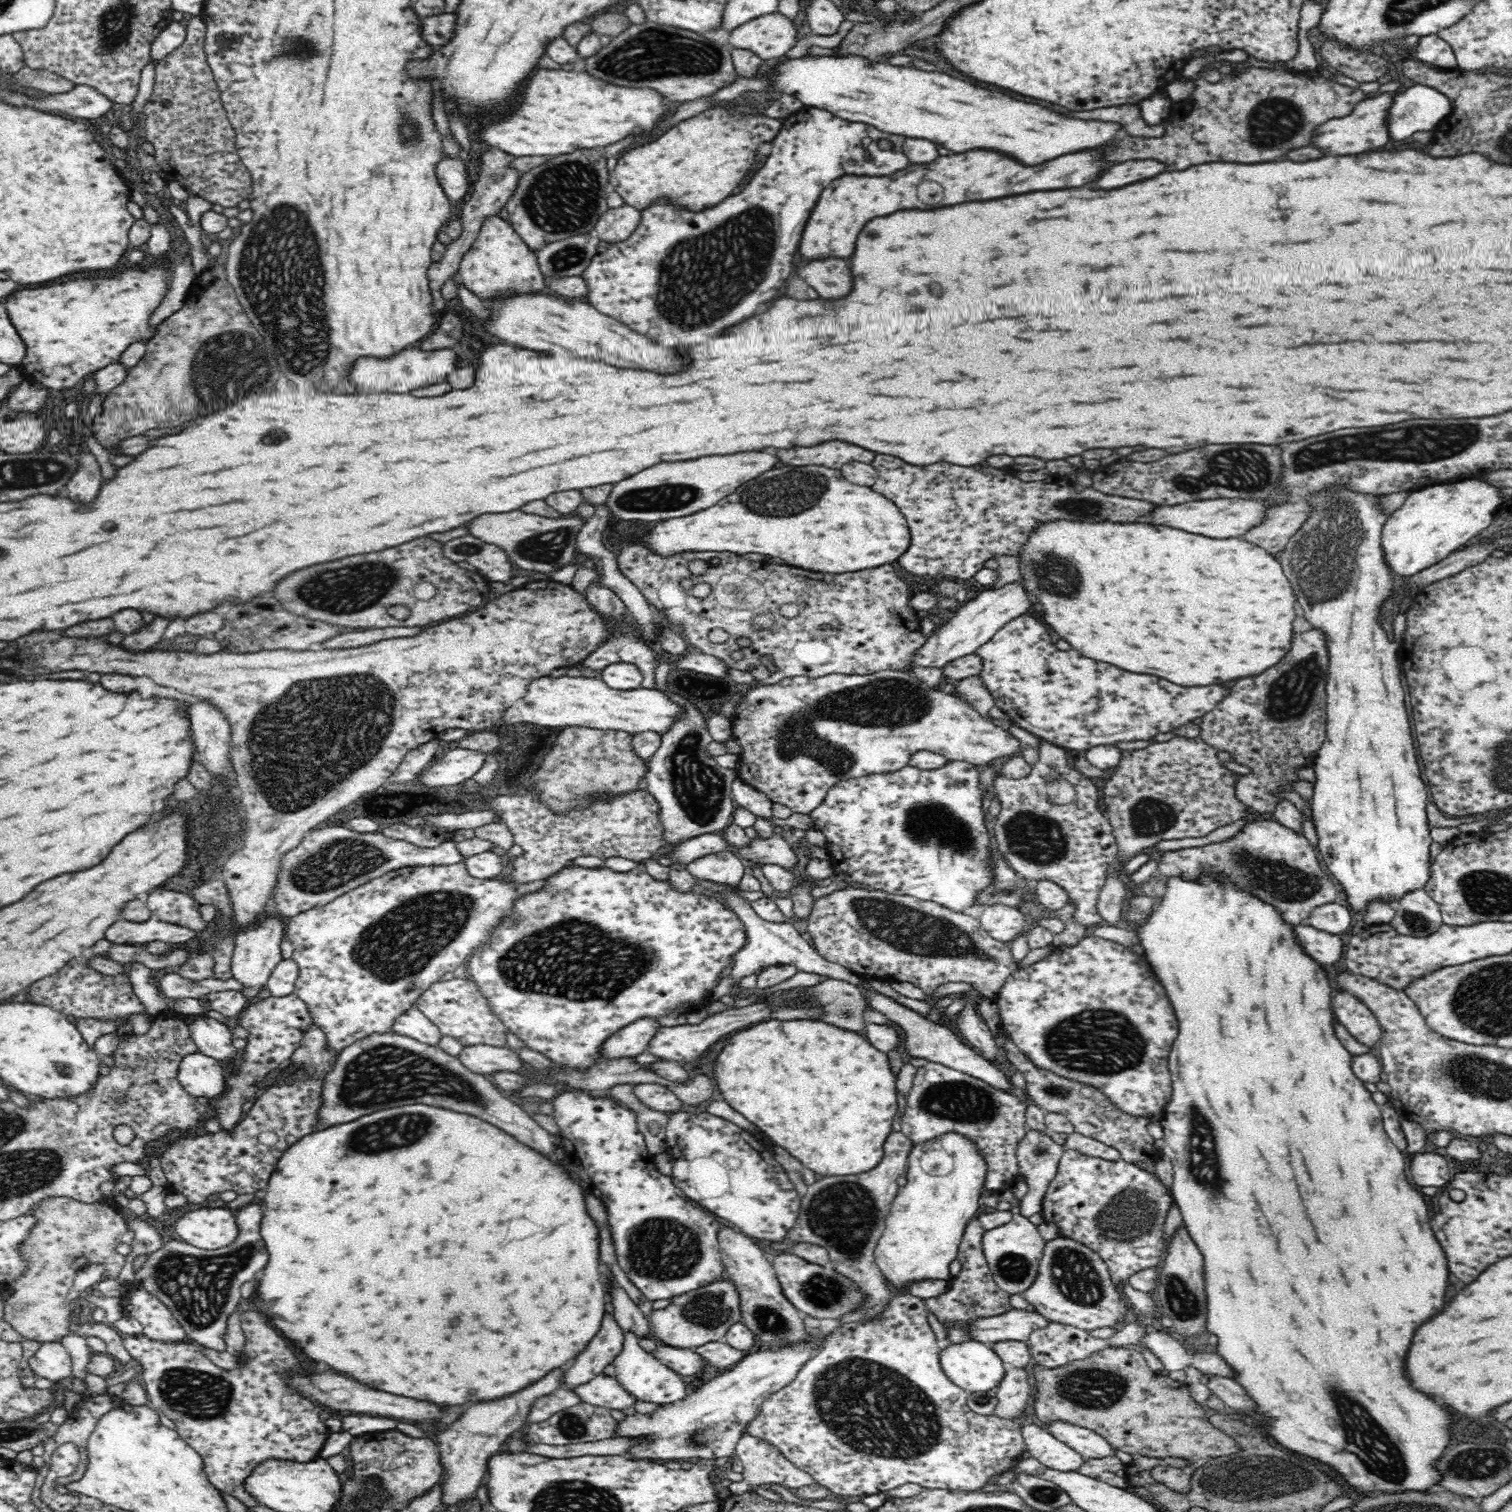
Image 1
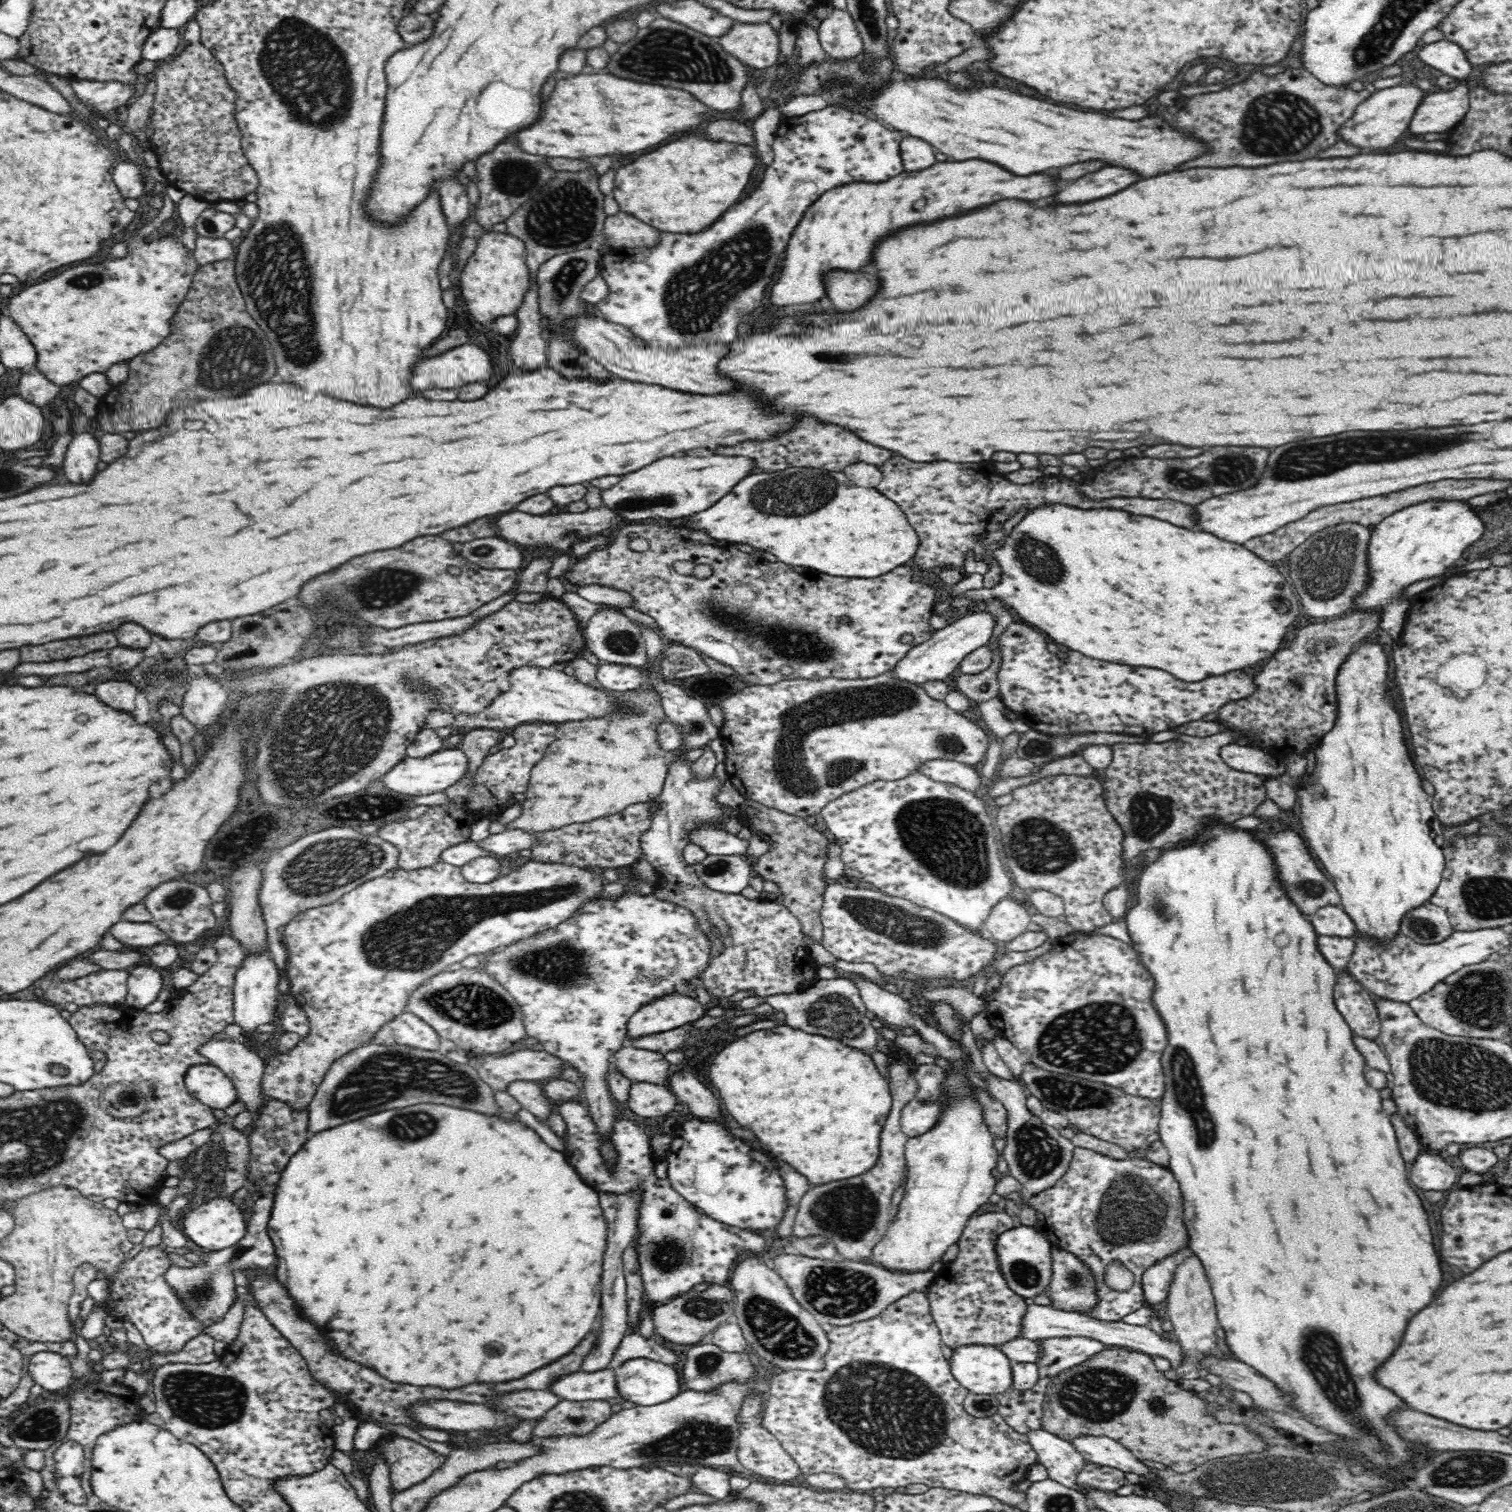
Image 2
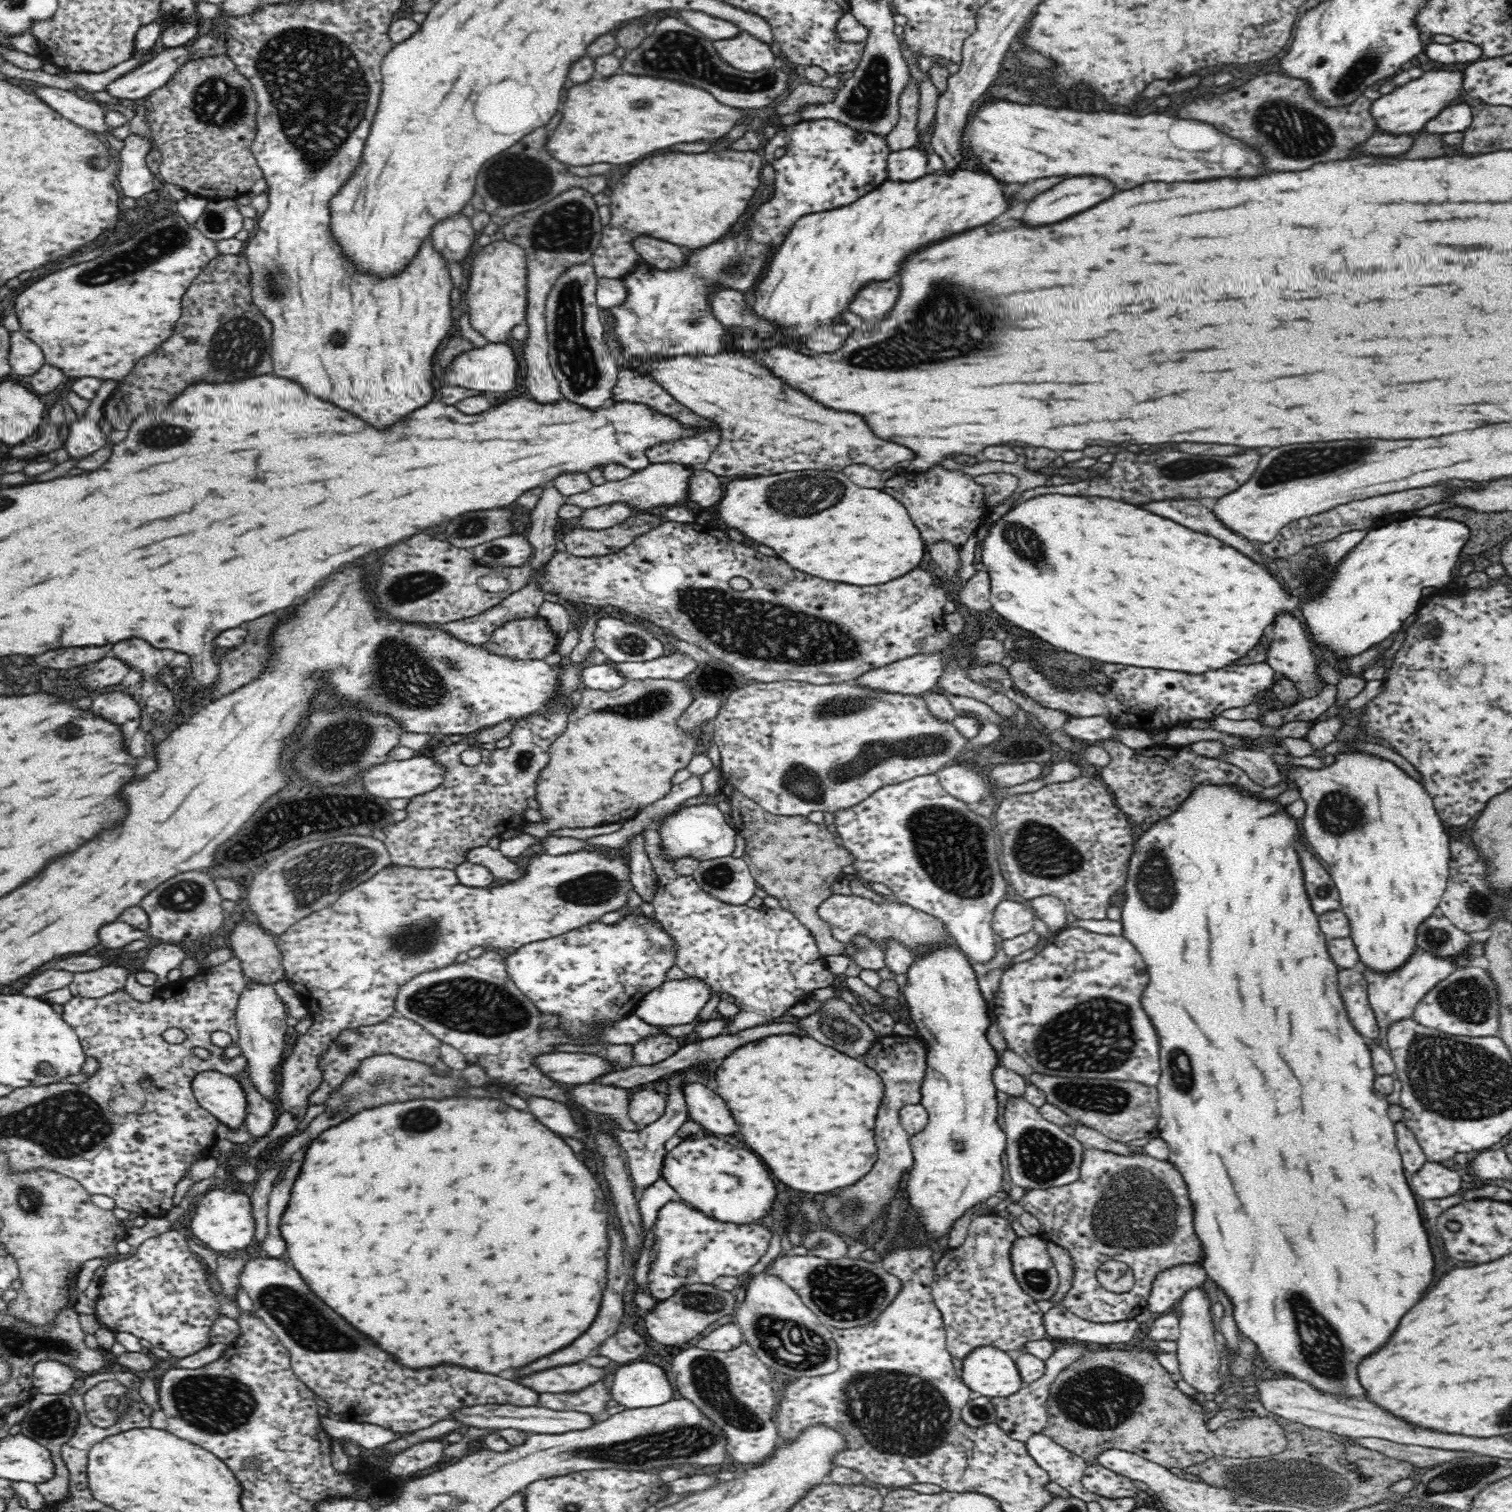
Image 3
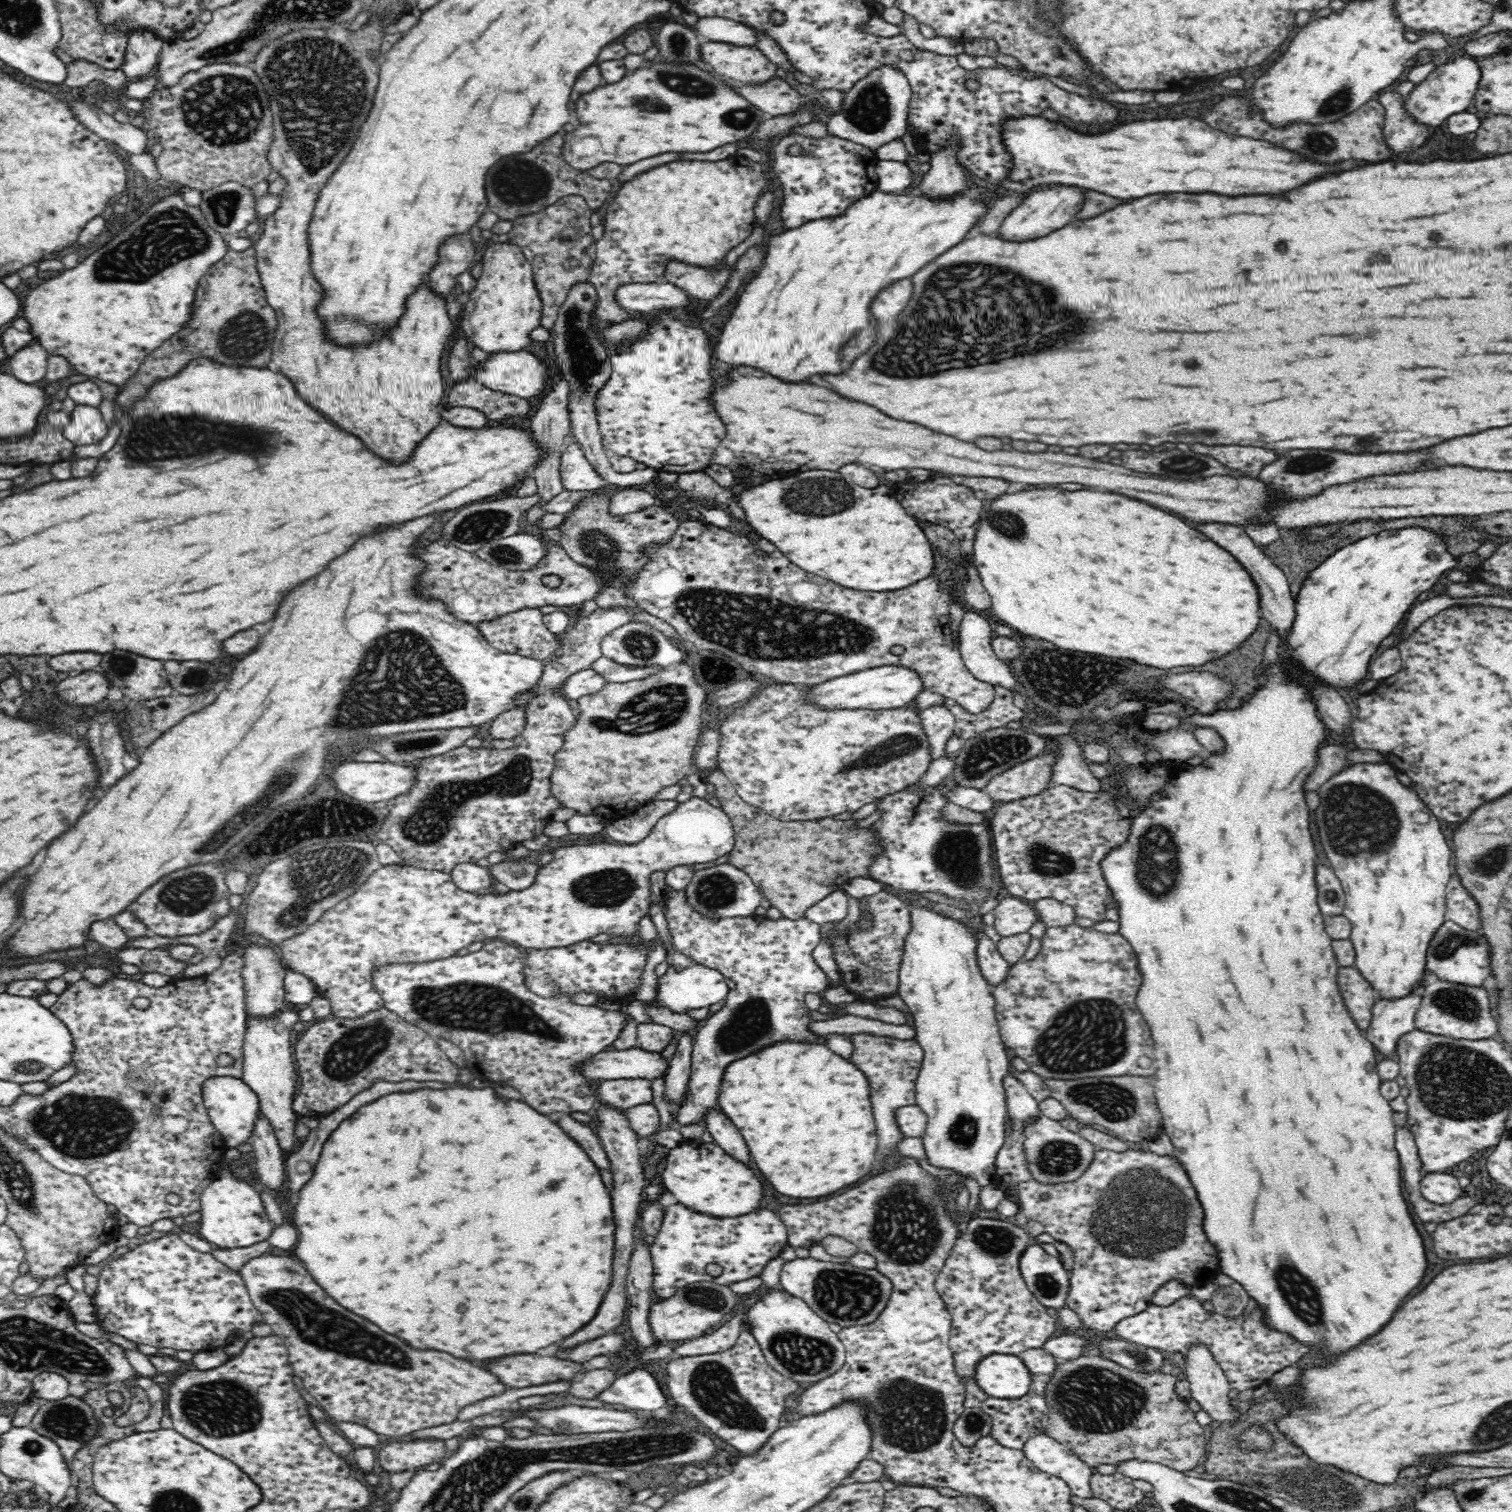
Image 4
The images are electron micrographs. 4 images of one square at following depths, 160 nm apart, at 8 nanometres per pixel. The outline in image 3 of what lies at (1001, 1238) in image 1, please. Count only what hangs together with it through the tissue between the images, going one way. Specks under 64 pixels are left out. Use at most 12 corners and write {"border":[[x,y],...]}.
{"border":[[1038,1233],[1010,1248],[1014,1278],[1035,1301],[1052,1298],[1060,1280]]}

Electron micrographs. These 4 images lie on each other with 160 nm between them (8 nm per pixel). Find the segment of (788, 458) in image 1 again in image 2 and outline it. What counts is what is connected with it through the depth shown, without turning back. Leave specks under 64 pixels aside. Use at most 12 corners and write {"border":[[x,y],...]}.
{"border":[[802,418],[788,434],[714,454],[762,472],[882,466],[892,452],[838,426]]}

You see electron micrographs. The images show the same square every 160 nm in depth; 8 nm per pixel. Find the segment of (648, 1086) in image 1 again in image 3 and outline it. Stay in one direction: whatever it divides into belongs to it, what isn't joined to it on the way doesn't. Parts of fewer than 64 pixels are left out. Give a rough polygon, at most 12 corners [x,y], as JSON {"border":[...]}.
{"border":[[652,1088],[634,1090],[630,1118],[646,1126],[664,1114],[665,1095]]}

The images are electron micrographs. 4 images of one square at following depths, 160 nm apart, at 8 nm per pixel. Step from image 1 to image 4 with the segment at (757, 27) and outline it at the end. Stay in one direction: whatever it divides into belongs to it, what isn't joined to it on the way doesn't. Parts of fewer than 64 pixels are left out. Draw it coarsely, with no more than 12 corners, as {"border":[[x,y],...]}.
{"border":[[702,44],[722,78],[764,82],[775,65],[756,45]]}

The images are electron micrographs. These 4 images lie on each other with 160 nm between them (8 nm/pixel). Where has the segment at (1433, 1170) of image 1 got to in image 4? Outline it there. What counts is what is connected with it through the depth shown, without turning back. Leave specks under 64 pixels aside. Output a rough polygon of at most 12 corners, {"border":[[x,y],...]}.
{"border":[[1428,1172],[1420,1179],[1426,1201],[1450,1204],[1462,1194],[1458,1177]]}

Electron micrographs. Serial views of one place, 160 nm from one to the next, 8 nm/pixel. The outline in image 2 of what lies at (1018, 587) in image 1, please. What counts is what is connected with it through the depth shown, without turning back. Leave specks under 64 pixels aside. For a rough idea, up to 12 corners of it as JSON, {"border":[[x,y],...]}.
{"border":[[983,610],[935,630],[890,674],[920,686],[944,681],[989,645],[996,621]]}

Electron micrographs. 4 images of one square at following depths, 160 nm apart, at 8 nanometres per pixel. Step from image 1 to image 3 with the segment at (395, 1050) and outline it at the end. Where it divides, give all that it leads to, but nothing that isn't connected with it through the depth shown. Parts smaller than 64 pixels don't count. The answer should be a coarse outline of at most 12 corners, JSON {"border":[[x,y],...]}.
{"border":[[364,1058],[291,1134],[259,1174],[250,1201],[256,1242],[283,1163],[360,1110],[410,1098],[466,1097],[458,1071],[400,1058]]}

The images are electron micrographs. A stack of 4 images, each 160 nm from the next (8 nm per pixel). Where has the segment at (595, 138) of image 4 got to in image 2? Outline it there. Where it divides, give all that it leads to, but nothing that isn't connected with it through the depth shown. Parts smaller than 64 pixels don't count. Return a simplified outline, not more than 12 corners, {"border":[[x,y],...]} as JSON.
{"border":[[610,74],[556,82],[520,150],[636,154],[700,126],[684,90]]}

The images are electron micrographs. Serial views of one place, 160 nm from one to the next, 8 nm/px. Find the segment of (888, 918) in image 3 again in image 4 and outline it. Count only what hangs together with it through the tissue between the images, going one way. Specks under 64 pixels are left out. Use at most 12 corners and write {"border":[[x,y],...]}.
{"border":[[834,891],[806,910],[820,926],[844,920],[848,900]]}

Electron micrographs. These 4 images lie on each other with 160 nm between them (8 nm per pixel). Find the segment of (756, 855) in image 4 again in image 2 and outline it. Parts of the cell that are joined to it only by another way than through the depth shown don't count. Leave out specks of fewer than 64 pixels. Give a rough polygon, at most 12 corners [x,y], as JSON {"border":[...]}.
{"border":[[750,799],[743,826],[770,843],[752,866],[820,942],[828,840]]}

